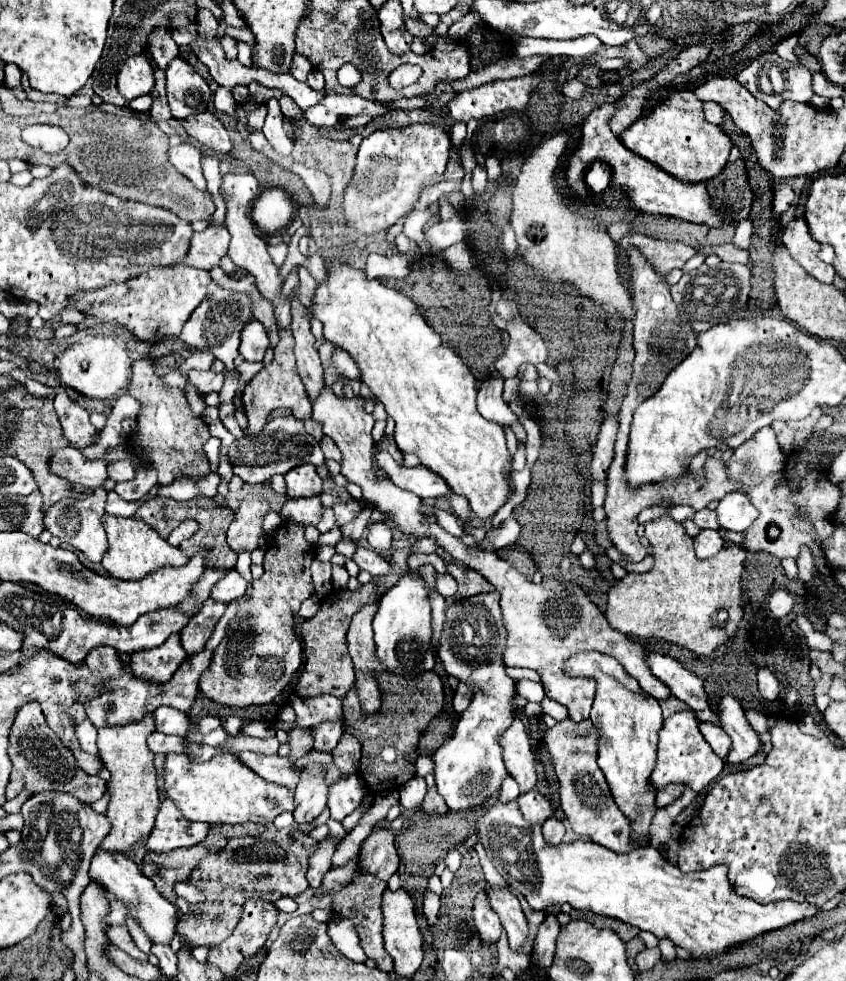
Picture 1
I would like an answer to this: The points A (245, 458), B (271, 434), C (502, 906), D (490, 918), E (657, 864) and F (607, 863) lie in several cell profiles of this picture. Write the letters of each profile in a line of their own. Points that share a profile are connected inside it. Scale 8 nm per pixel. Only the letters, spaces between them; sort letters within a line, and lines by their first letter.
A B
C
D
E F

